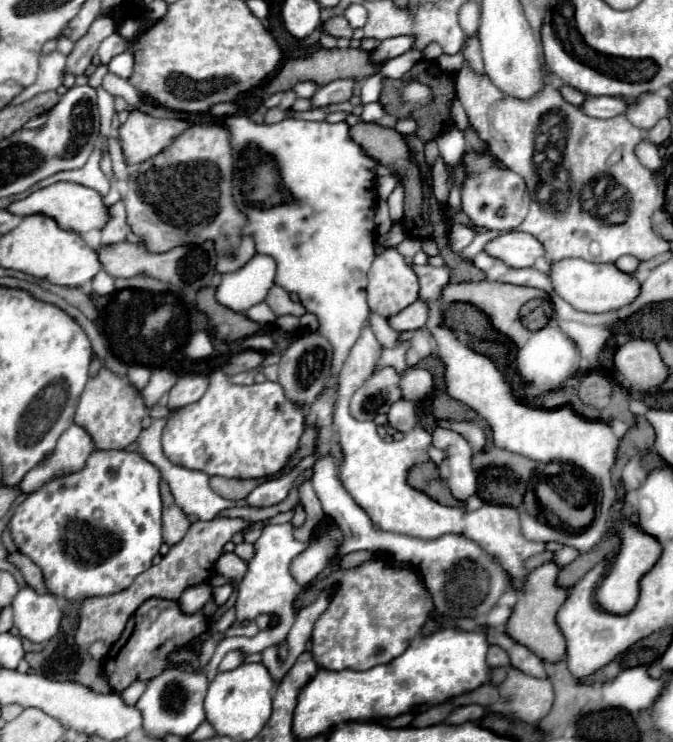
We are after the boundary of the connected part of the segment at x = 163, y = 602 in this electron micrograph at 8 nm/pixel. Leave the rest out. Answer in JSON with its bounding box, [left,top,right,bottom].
[104,597,210,693]

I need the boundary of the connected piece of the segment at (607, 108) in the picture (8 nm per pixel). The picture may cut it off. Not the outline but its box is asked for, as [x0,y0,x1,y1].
[582,97,630,119]

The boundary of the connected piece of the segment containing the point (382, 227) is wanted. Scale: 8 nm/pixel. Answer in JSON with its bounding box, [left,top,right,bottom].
[375,200,392,232]

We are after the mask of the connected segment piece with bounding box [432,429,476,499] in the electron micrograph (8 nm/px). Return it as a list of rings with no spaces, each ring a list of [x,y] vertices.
[[[436,429],[434,447],[446,453],[446,481],[456,499],[468,499],[476,493],[476,473],[470,467],[472,449],[466,439],[456,439],[456,431]]]

